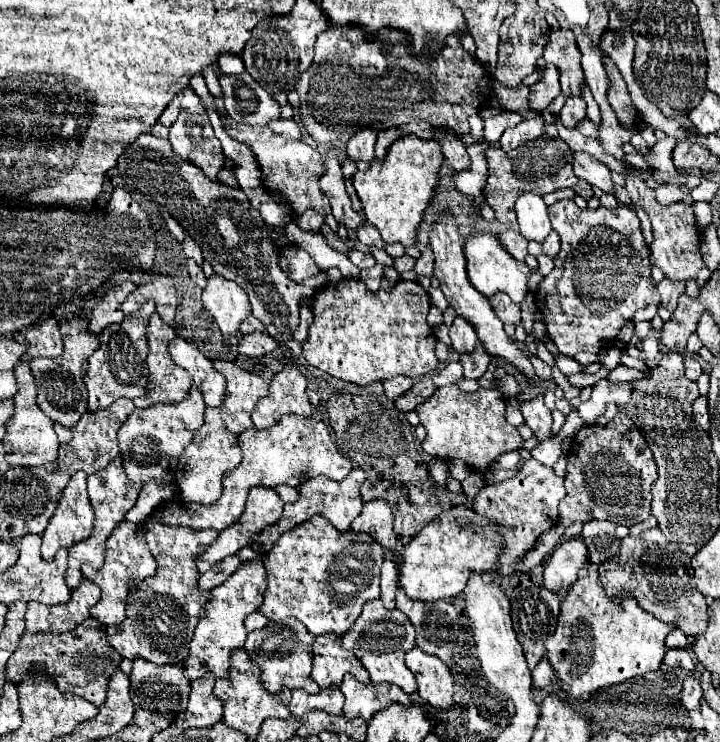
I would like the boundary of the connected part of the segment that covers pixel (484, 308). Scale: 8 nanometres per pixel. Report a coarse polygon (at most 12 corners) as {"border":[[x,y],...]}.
{"border":[[449,212],[431,230],[435,278],[485,352],[533,382],[535,370],[505,334],[491,302],[465,274]]}

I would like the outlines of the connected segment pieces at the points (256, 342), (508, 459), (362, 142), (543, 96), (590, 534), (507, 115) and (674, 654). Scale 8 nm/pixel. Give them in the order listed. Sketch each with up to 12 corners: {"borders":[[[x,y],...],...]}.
{"borders":[[[265,332],[239,340],[239,354],[259,358],[279,344]],[[519,452],[503,454],[495,464],[501,470],[513,470],[521,460]],[[361,130],[347,142],[347,158],[371,162],[375,130]],[[547,66],[529,90],[529,108],[543,112],[559,94],[559,70]],[[589,520],[581,536],[591,564],[619,554],[613,546],[617,524]],[[499,112],[485,120],[483,138],[489,144],[501,138],[505,128],[519,124],[517,112]],[[667,650],[663,664],[683,668],[689,674],[695,670],[689,650]]]}

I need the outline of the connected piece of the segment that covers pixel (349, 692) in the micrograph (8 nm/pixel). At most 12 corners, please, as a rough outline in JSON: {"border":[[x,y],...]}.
{"border":[[343,678],[343,716],[363,718],[389,702],[403,706],[411,698],[395,684],[359,684]]}

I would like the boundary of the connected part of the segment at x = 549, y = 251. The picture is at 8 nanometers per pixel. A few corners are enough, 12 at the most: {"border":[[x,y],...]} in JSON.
{"border":[[555,232],[545,240],[543,254],[555,258],[561,248]]}

